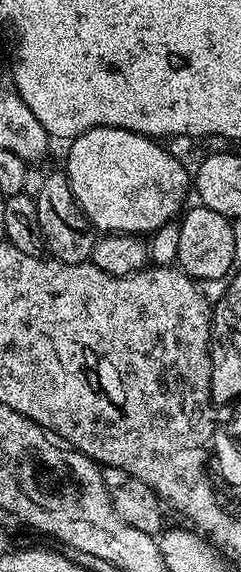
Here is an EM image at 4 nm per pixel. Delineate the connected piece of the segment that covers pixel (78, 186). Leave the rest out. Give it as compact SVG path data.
M95 127L71 140L68 151L68 184L91 221L100 233L114 235L151 236L162 225L173 222L185 206L184 194L190 191L190 171L187 171L170 152L159 147L155 138L139 135L137 131L127 131L121 127Z

